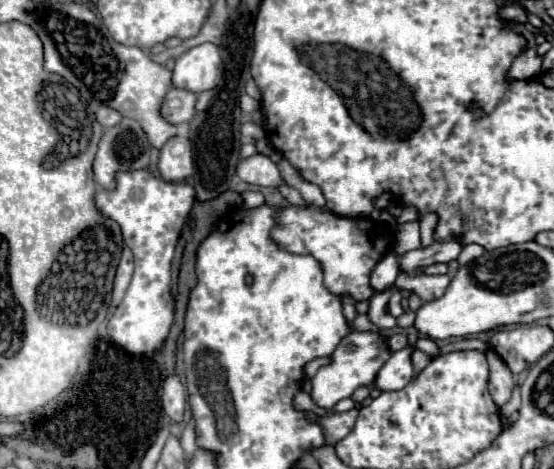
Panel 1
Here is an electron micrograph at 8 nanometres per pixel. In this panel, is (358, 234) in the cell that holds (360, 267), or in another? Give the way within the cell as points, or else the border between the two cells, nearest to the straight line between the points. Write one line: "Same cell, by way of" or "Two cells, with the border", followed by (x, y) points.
Same cell, by way of (353, 260), (364, 247)

